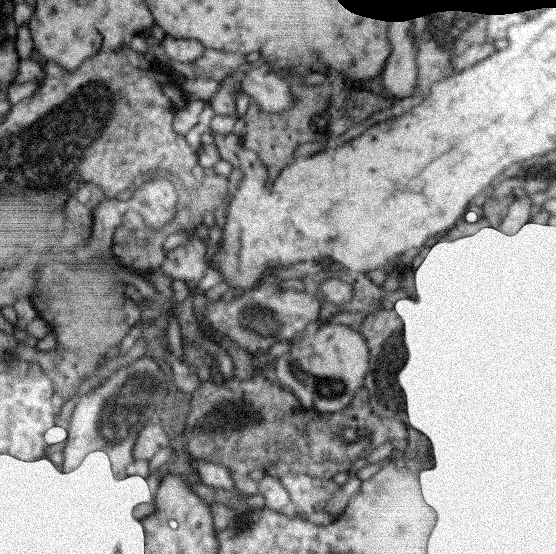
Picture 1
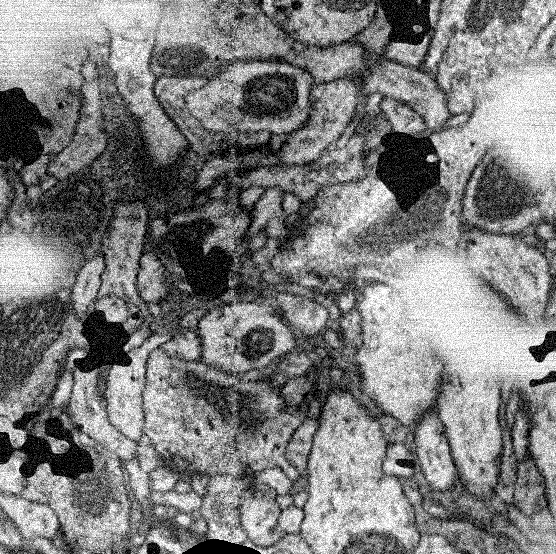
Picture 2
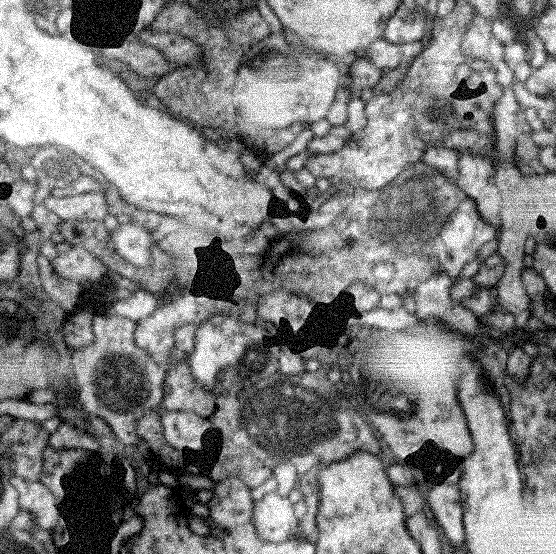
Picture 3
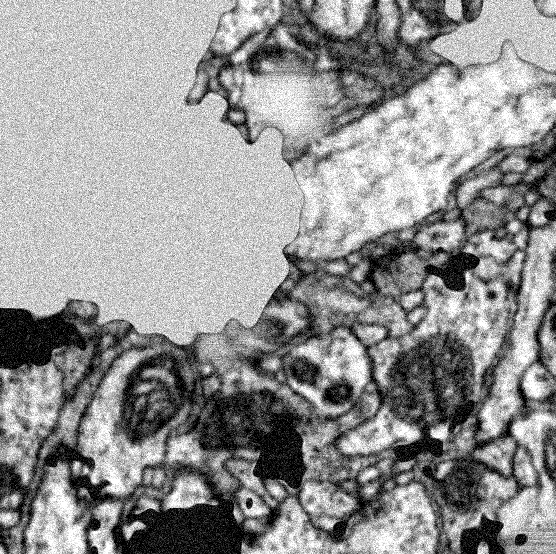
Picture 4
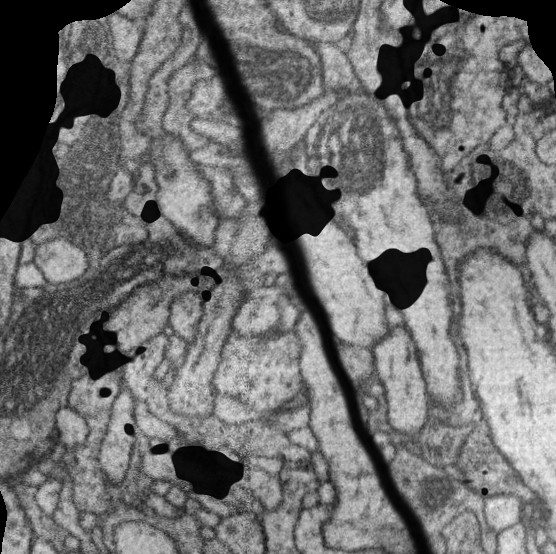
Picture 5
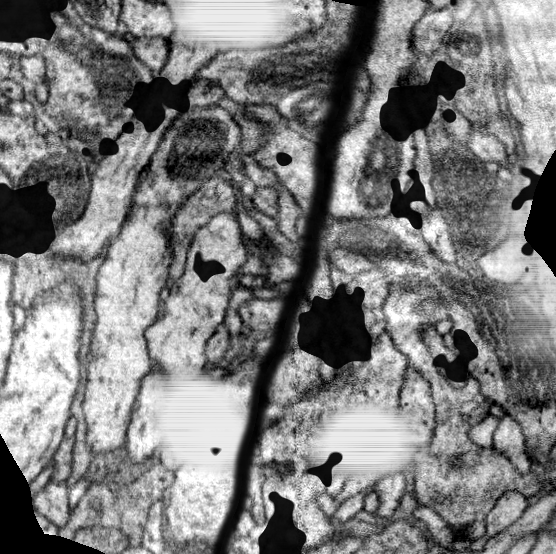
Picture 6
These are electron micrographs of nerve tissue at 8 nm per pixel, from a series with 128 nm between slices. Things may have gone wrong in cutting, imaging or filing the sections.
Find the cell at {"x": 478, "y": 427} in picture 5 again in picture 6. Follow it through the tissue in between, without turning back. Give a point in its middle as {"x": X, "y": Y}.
{"x": 62, "y": 460}

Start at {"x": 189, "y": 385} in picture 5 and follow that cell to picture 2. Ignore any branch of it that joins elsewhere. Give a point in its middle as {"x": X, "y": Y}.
{"x": 333, "y": 106}

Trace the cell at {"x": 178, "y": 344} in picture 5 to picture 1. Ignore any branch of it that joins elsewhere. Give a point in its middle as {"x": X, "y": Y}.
{"x": 353, "y": 320}

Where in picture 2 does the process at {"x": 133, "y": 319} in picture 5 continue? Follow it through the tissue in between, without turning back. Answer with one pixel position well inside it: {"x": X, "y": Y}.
{"x": 88, "y": 412}

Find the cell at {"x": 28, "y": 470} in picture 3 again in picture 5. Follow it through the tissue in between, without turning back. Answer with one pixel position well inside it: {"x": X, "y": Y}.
{"x": 18, "y": 399}

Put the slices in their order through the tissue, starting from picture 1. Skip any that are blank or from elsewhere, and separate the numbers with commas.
1, 4, 3, 2, 6, 5

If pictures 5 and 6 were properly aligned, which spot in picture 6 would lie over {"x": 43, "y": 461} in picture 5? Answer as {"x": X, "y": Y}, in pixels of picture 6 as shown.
{"x": 513, "y": 464}

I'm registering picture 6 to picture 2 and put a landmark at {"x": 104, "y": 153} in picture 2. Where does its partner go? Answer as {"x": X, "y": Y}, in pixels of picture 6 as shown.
{"x": 432, "y": 148}

